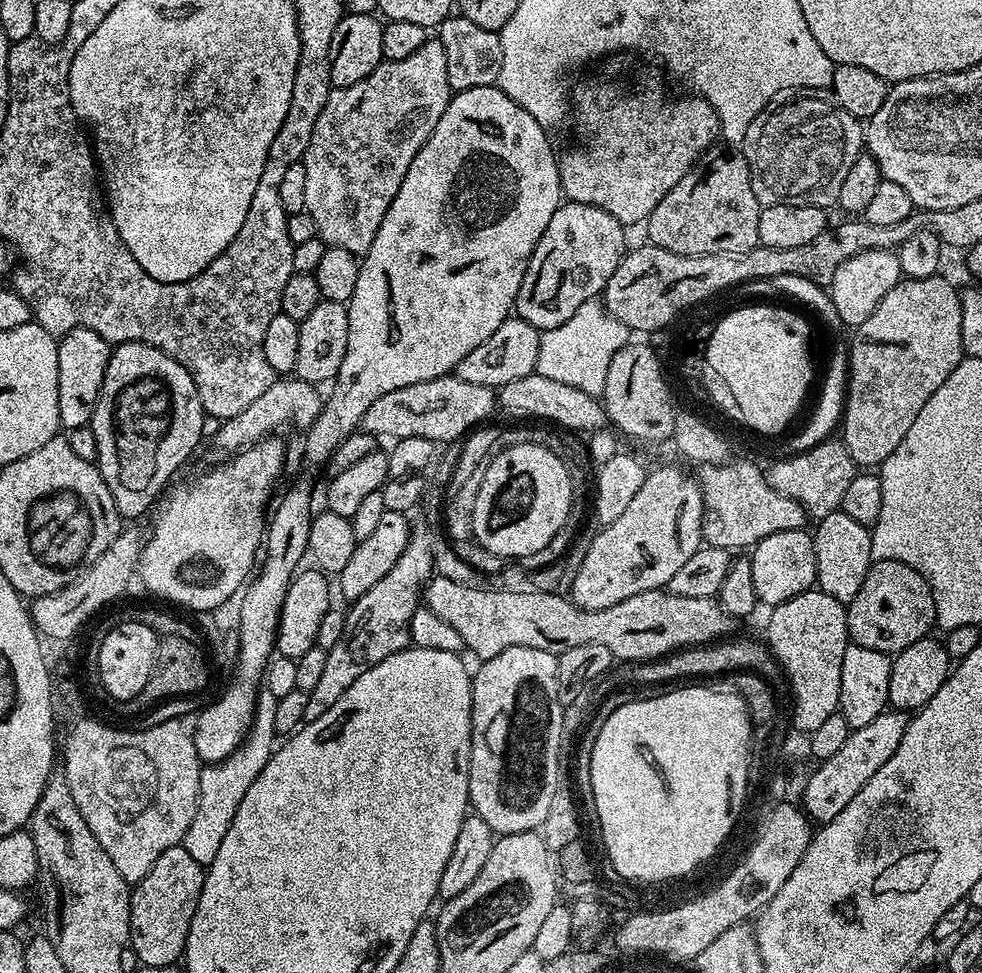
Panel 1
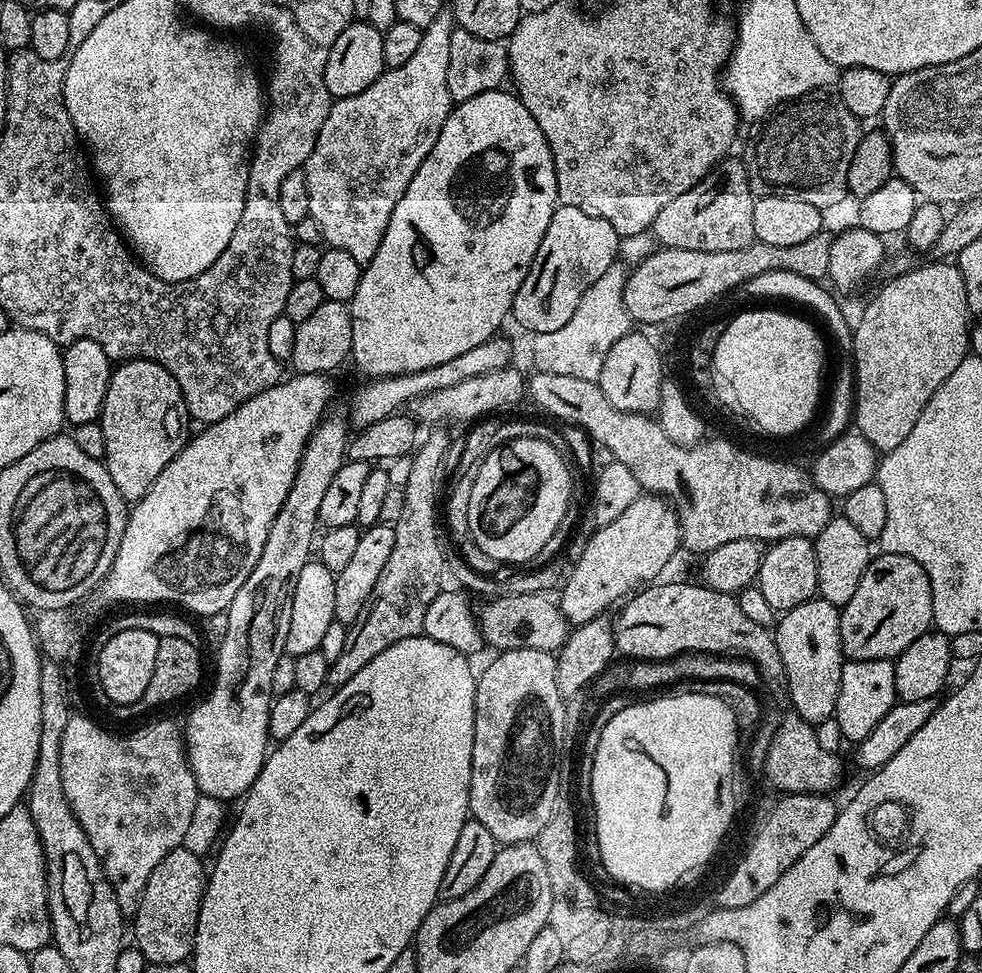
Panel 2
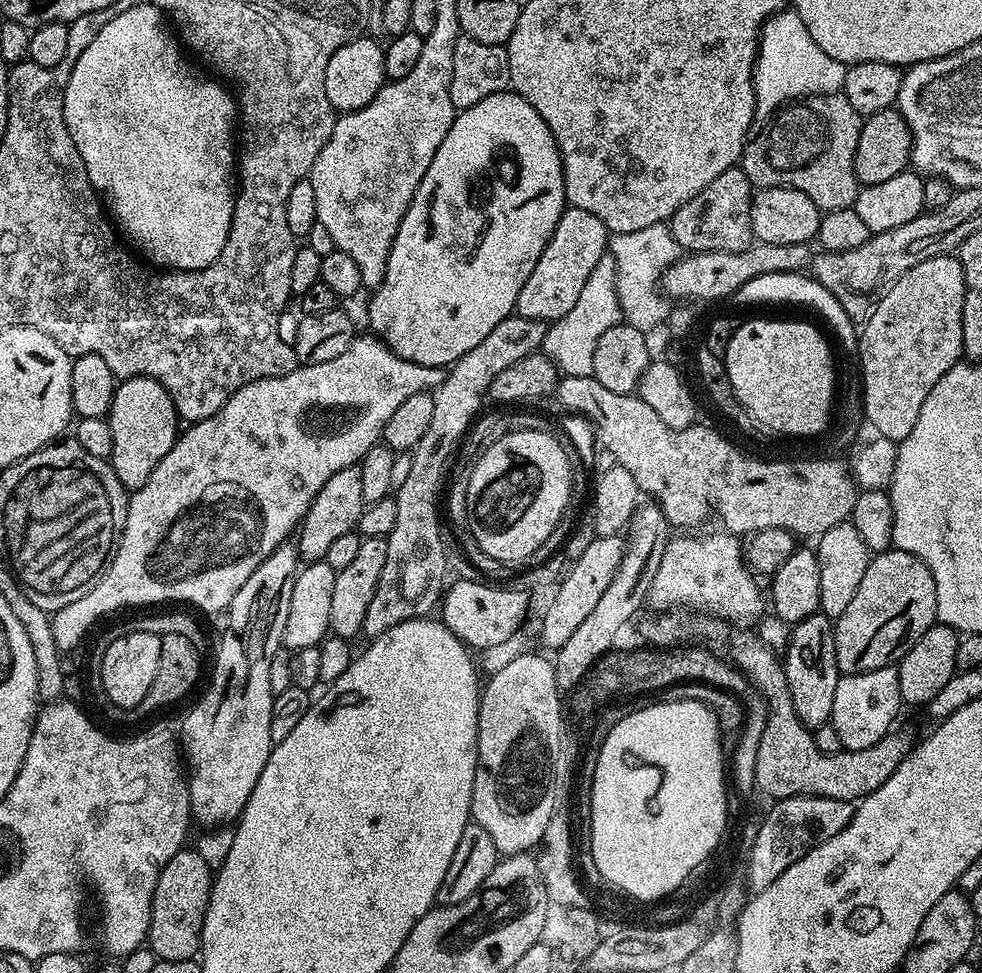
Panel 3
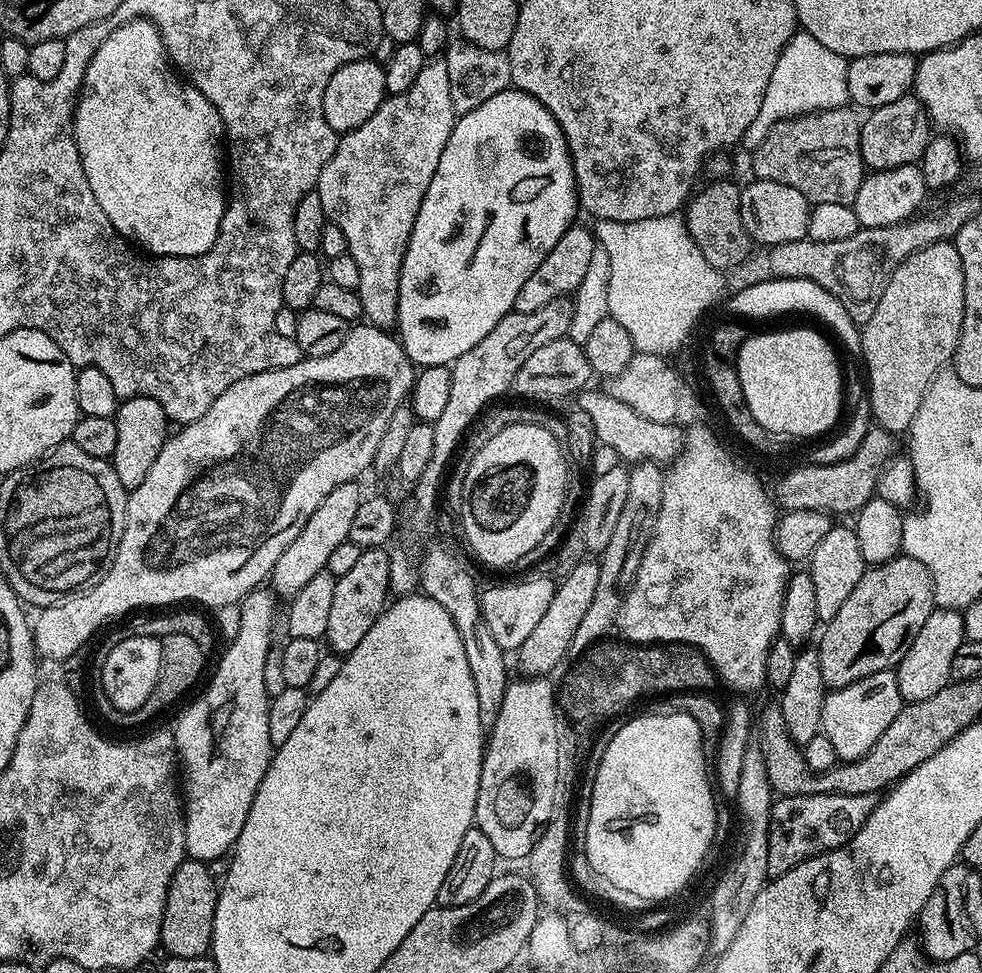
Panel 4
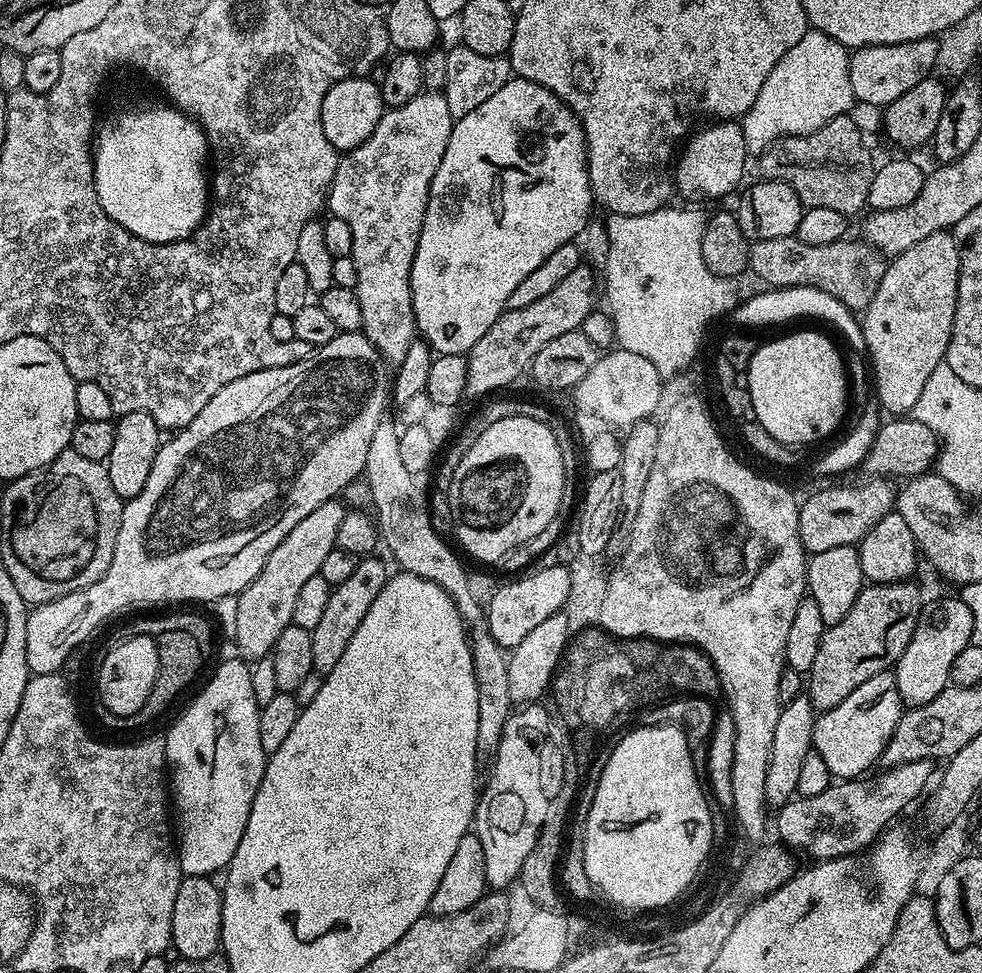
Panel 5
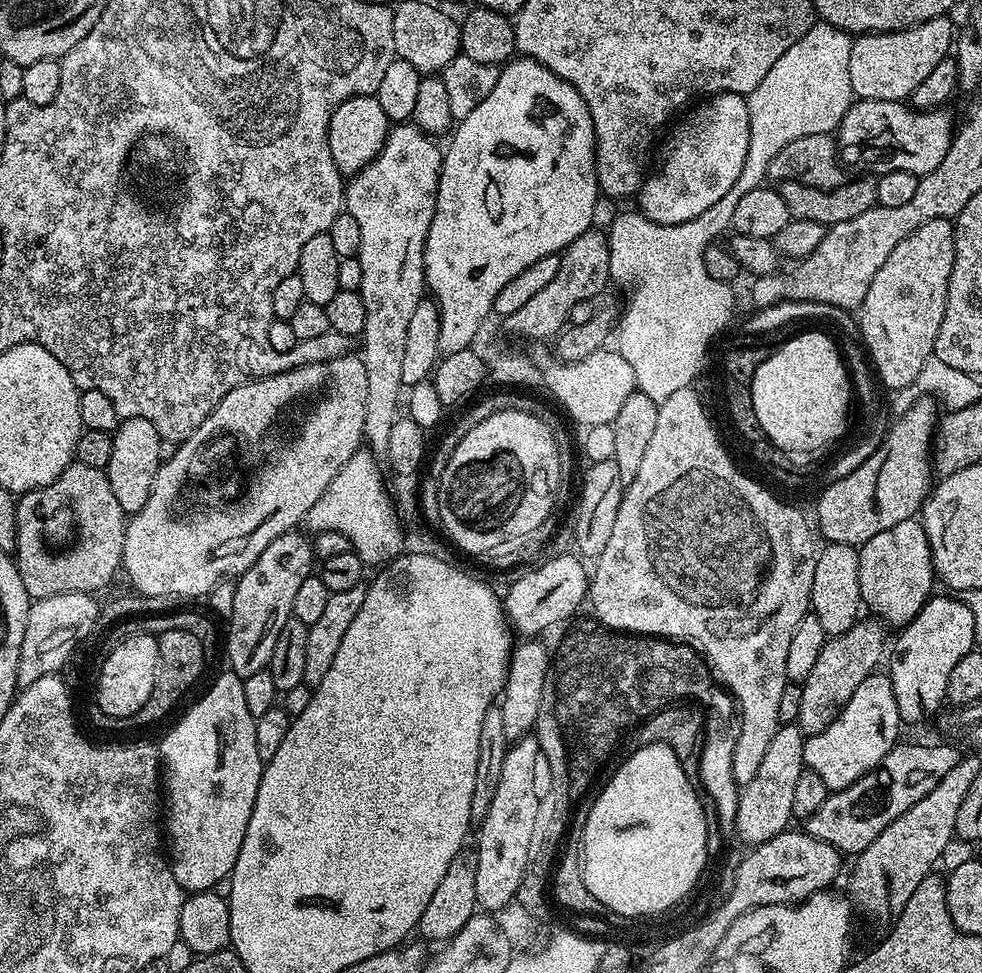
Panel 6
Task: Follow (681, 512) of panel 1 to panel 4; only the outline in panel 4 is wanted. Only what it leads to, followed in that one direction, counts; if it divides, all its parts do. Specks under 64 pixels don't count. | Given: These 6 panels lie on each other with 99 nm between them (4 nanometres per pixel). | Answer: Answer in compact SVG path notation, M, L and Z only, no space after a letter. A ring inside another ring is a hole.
M592 558L581 559L580 563L570 570L568 576L563 577L556 584L554 598L550 598L550 607L546 614L542 614L538 626L526 637L526 642L518 650L520 668L525 677L540 678L544 672L552 672L564 660L564 655L569 655L574 638L574 630L582 623L586 610L590 610L590 602L594 602L594 590L598 590L599 563Z

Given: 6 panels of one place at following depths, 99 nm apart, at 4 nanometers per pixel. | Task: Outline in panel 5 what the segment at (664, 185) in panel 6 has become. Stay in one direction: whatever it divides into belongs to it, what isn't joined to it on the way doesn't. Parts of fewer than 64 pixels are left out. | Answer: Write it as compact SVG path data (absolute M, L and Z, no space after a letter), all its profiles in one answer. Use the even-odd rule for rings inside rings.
M712 122L704 127L708 128L687 137L674 164L675 191L688 200L716 200L730 195L744 176L744 163L750 160L744 129L739 123Z

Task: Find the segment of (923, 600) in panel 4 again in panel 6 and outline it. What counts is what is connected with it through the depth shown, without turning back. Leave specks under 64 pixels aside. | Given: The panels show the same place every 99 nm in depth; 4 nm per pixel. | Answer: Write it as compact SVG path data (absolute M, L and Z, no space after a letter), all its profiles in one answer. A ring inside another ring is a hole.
M861 618L856 621L854 626L850 626L850 630L846 630L846 634L838 634L824 643L822 654L818 654L815 665L810 669L810 674L800 684L802 706L798 710L796 723L804 731L805 737L822 734L822 730L826 730L826 726L830 726L830 722L834 722L834 718L838 718L838 714L846 706L846 702L850 702L854 690L858 690L858 686L862 686L864 679L879 669L876 667L879 666L880 659L883 656L885 659L886 656L886 648L884 652L884 631L886 631L885 625L879 619Z

